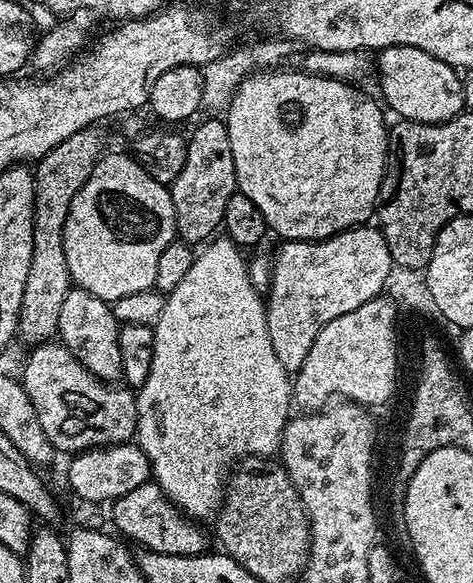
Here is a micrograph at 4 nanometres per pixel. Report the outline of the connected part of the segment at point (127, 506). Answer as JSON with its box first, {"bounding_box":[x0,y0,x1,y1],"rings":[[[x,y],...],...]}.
{"bounding_box":[110,481,208,555],"rings":[[[154,481],[137,485],[137,489],[114,500],[110,507],[111,519],[116,527],[114,530],[124,540],[132,539],[137,545],[136,548],[166,555],[201,555],[208,550],[207,535],[199,528],[202,526],[184,515]]]}

